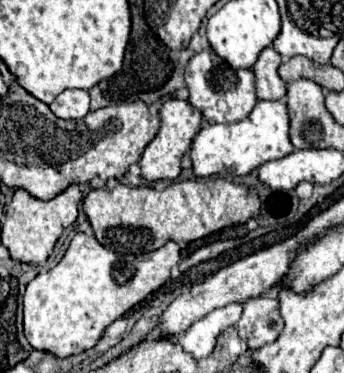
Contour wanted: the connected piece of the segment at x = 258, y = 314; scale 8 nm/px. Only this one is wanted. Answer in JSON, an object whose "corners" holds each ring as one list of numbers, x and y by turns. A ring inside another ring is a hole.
{"corners":[[258,296,246,300,242,318,236,324,236,328,240,338,252,350,274,342,284,328,278,300,272,296]]}

